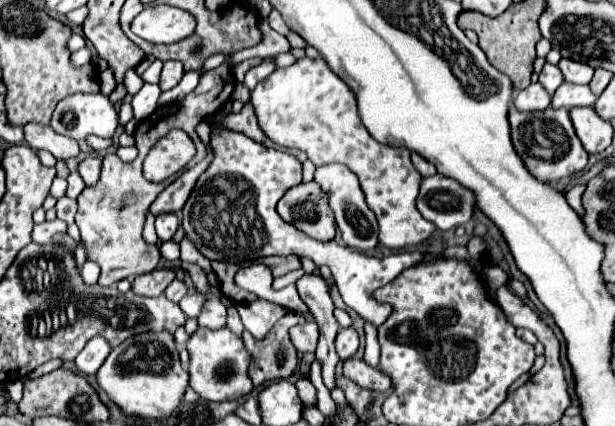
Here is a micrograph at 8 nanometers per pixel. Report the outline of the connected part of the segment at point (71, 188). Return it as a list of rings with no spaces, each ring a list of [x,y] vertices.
[[[71,172],[69,176],[67,176],[67,182],[69,182],[69,186],[67,186],[67,196],[73,196],[73,198],[77,198],[77,194],[85,188],[85,182],[81,180],[81,176],[79,176],[79,172]]]

